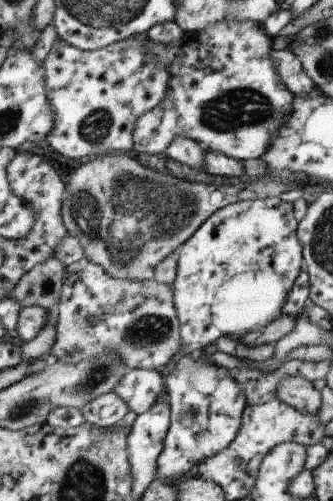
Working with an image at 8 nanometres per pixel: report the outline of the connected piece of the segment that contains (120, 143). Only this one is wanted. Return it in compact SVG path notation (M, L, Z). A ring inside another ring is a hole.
M146 33L128 36L124 40L94 51L80 51L64 42L52 45L50 52L42 61L46 98L52 108L54 126L46 141L58 154L66 158L82 158L89 156L121 153L132 149L132 132L138 118L160 104L168 88L168 72L161 68L150 54L146 54L142 42L148 38Z

